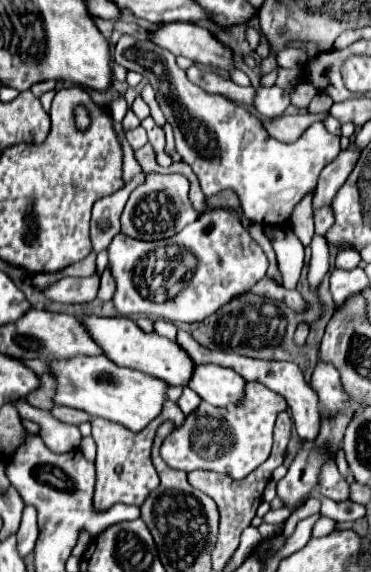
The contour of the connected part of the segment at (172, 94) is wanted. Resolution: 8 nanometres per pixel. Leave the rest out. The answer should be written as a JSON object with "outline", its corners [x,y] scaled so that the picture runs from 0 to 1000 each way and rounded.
{"outline":[[[326,61],[305,89],[310,110],[380,128],[418,156],[423,180],[445,208],[466,219],[477,267],[515,288],[558,344],[623,330],[639,337],[660,379],[704,393],[768,393],[790,362],[854,323],[865,295],[919,267],[914,240],[892,236],[871,215],[844,215],[801,247],[757,250],[720,233],[704,208],[655,184],[574,166],[515,145],[477,117],[472,96],[396,68]]]}

